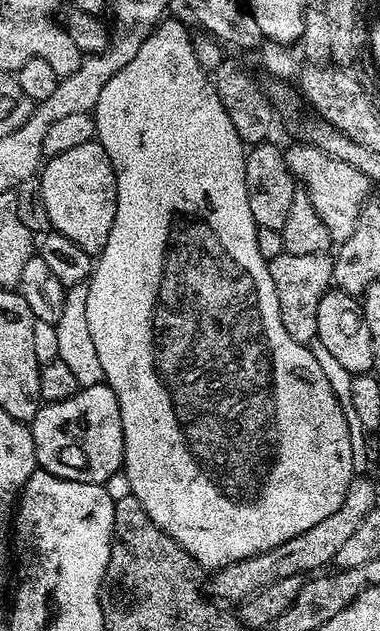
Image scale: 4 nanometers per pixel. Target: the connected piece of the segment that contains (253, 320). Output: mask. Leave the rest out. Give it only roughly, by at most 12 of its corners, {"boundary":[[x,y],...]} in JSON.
{"boundary":[[163,18],[92,112],[124,473],[199,567],[332,517],[247,148]]}

